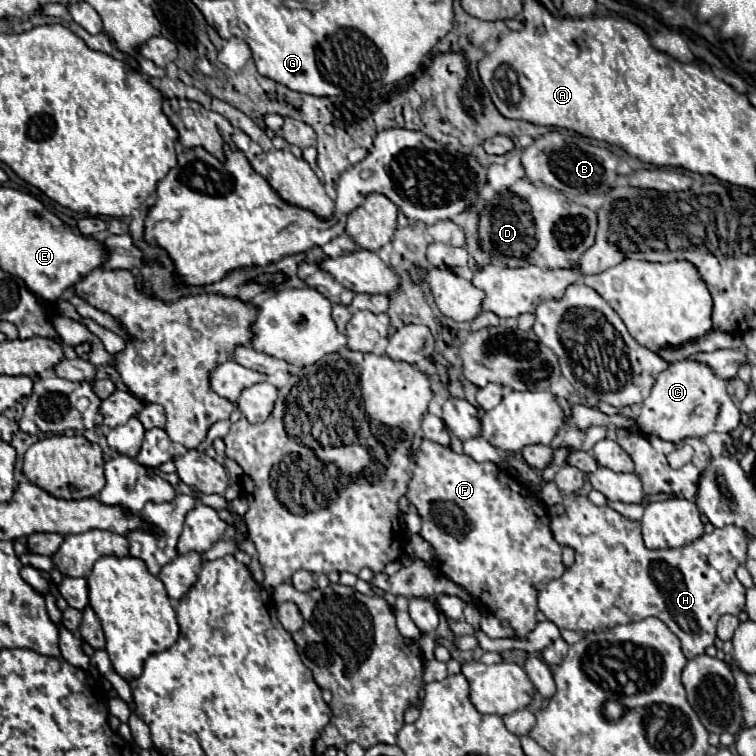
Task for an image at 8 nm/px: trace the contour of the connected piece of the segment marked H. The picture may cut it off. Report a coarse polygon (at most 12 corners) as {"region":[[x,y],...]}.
{"region":[[586,496],[552,518],[576,562],[538,596],[560,630],[654,616],[686,658],[738,616],[748,534],[648,550]]}

